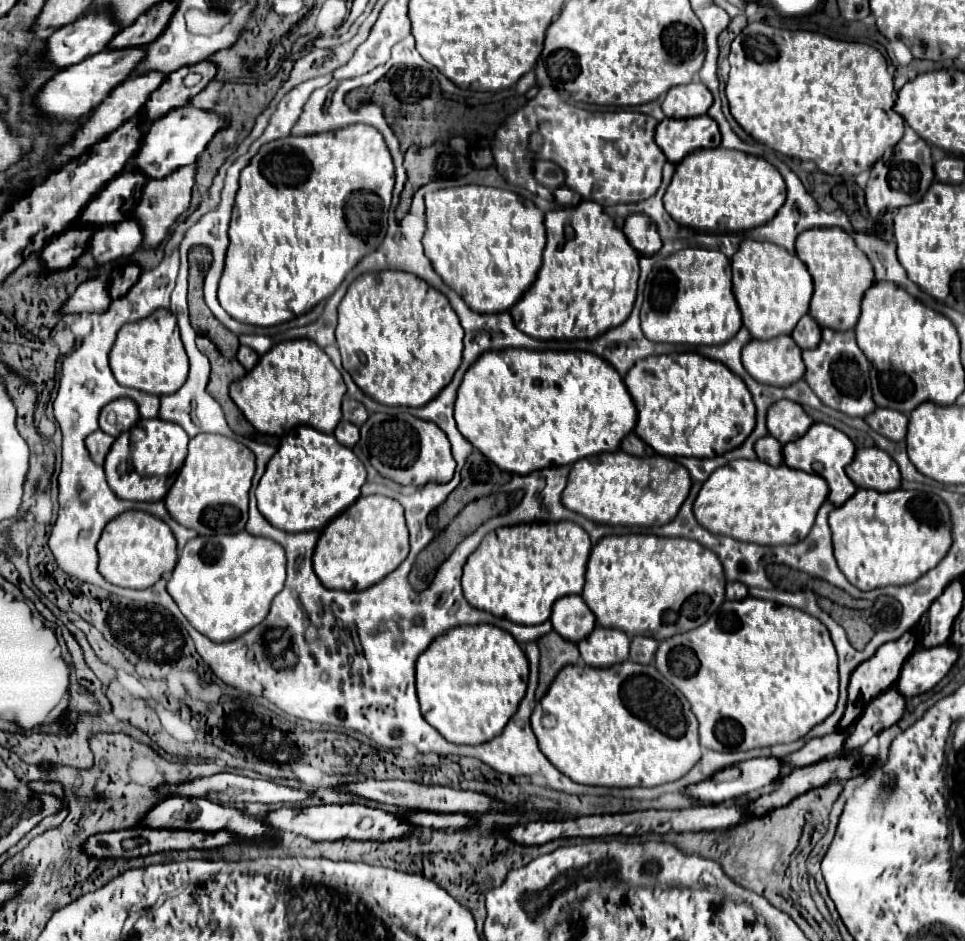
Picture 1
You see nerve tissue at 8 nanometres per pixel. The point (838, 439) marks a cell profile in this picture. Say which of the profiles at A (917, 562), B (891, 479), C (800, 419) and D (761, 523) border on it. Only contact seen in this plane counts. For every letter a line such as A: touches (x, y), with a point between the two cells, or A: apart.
A: touches (847, 499)
B: touches (848, 475)
C: touches (799, 437)
D: touches (796, 468)

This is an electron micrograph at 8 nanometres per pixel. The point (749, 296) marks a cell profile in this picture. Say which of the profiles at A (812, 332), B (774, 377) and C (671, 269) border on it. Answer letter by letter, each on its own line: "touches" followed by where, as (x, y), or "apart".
A: touches (797, 321)
B: touches (771, 337)
C: touches (734, 294)

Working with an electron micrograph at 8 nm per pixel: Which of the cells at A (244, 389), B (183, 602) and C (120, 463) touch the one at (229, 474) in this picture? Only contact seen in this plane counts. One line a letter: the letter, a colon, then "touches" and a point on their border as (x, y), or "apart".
A: apart
B: touches (220, 533)
C: touches (179, 471)

